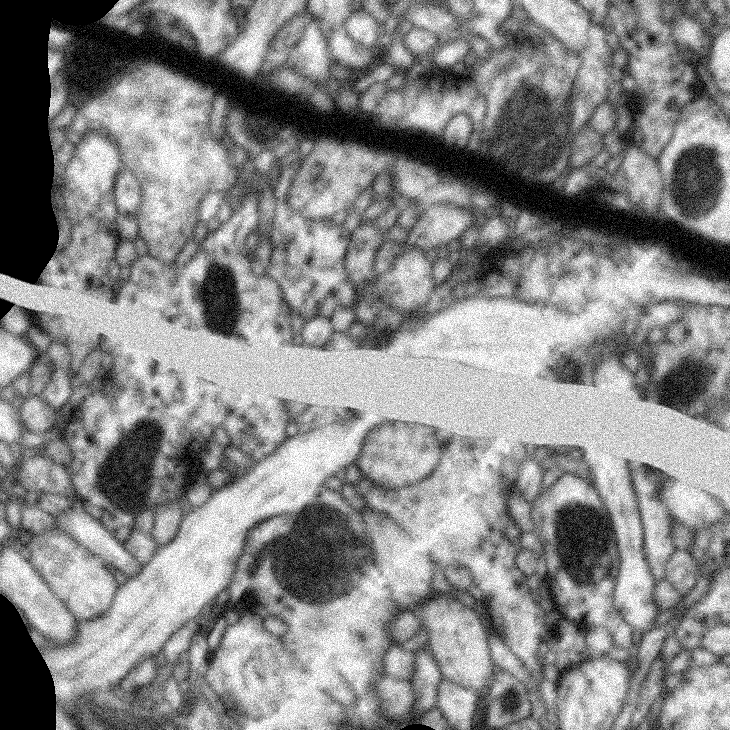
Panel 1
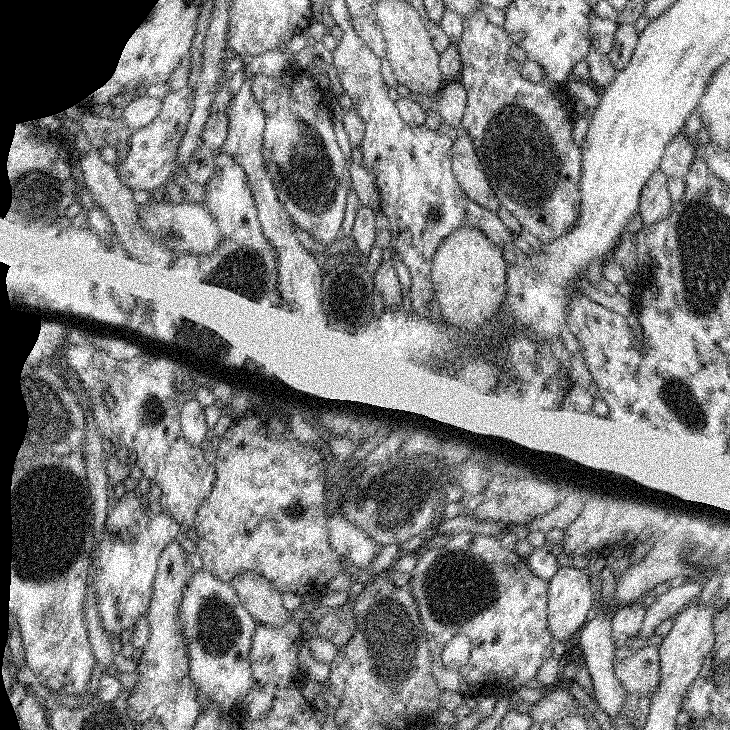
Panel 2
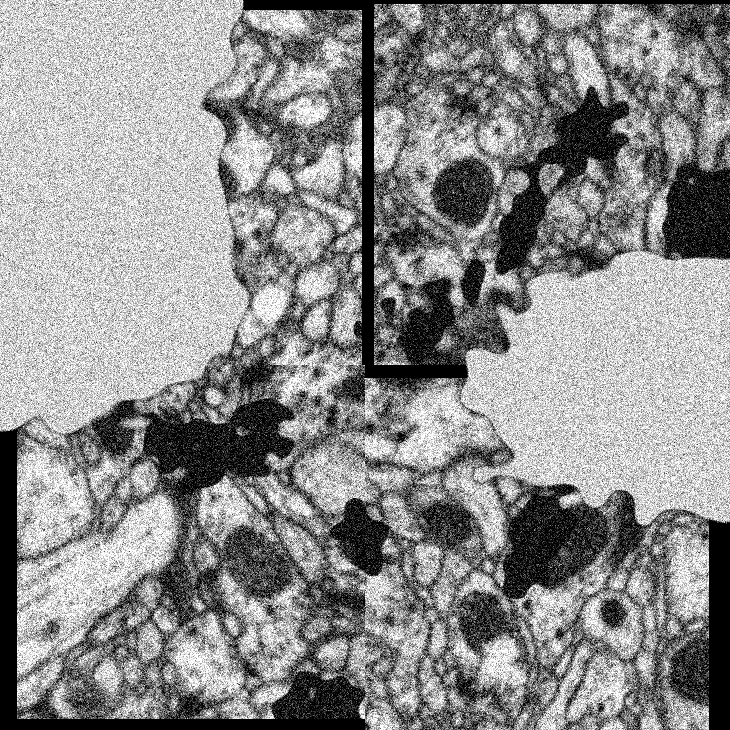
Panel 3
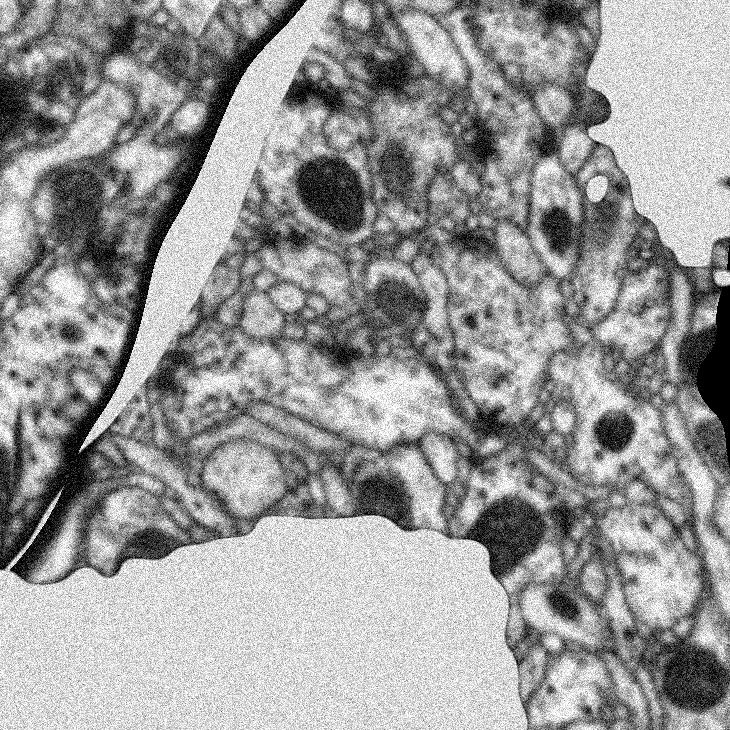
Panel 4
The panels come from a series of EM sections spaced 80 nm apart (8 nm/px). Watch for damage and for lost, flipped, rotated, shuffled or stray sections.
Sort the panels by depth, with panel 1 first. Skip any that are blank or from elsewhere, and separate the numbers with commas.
1, 2, 4, 3

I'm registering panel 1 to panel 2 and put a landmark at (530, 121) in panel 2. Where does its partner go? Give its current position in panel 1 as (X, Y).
(296, 582)

